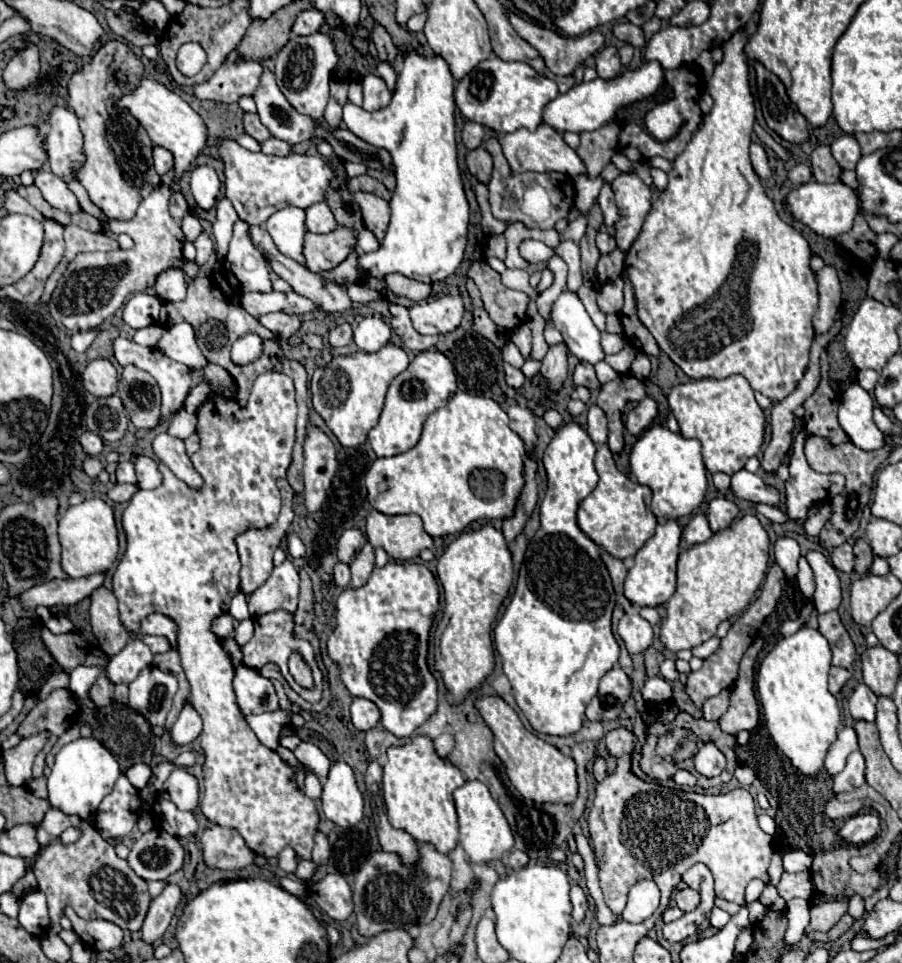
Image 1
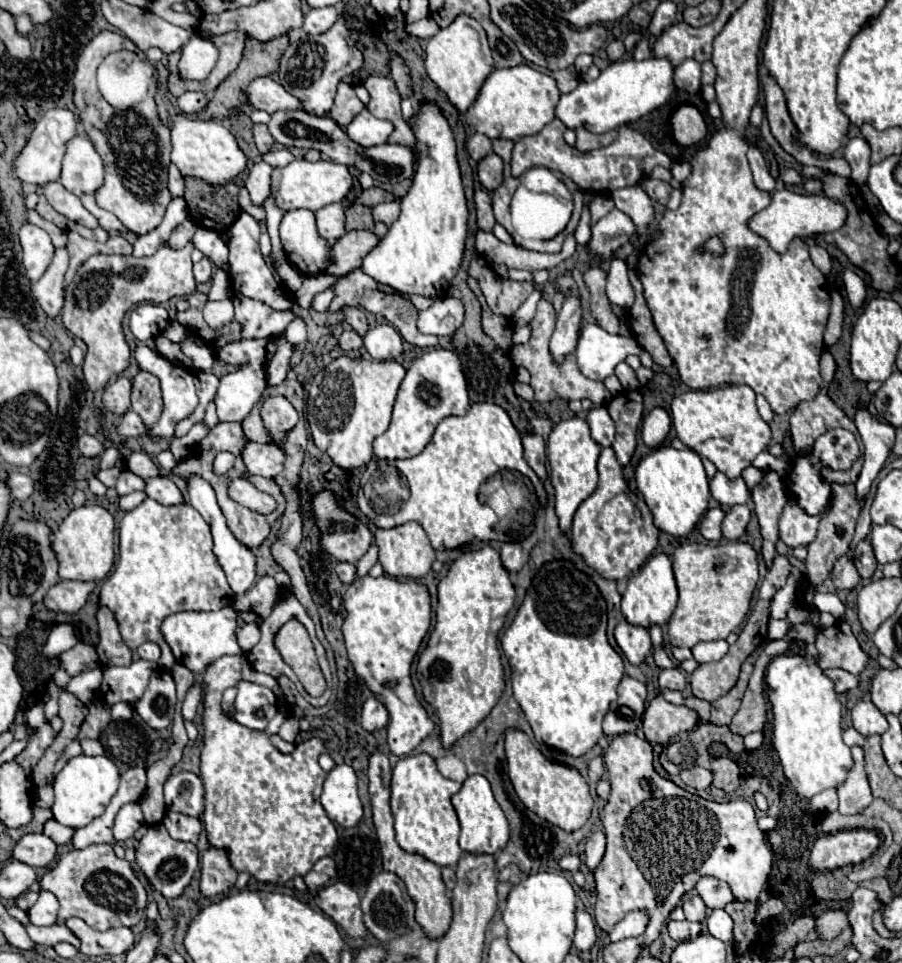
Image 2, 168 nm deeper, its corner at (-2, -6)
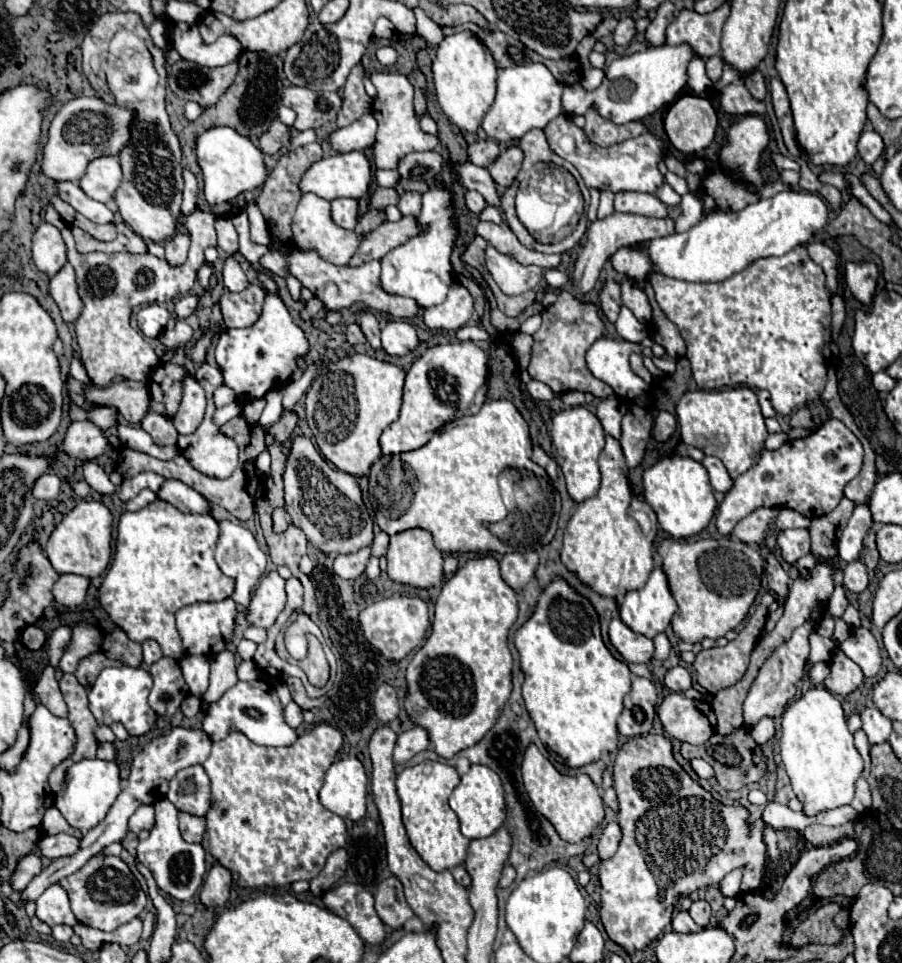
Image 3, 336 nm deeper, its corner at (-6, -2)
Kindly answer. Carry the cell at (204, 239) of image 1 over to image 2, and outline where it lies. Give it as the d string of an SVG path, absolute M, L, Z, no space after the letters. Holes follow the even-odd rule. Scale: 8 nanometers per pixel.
M203 258L201 262L193 264L195 282L209 282L211 280L211 274L213 274L213 264L211 264L209 258Z

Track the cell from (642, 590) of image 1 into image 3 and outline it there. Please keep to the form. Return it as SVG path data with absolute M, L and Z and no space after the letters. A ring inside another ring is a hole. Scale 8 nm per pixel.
M657 566L643 588L625 594L621 604L621 620L635 632L655 638L655 634L665 632L673 614L677 612L677 602L669 590L667 574Z

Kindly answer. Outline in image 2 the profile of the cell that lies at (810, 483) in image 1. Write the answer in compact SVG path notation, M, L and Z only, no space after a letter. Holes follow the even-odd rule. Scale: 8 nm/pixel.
M789 500L781 520L779 520L779 538L789 546L789 548L797 548L797 546L809 546L817 534L817 524L819 520L829 512L829 506L817 514L817 516L807 516L797 504L795 500Z

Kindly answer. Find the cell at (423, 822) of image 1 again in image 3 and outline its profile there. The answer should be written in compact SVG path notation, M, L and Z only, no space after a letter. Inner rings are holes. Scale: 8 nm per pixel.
M423 760L403 768L397 776L397 792L403 810L403 824L411 846L433 870L449 870L465 860L469 840L459 832L459 818L449 808L447 798L459 784L459 774L453 766L433 760Z

